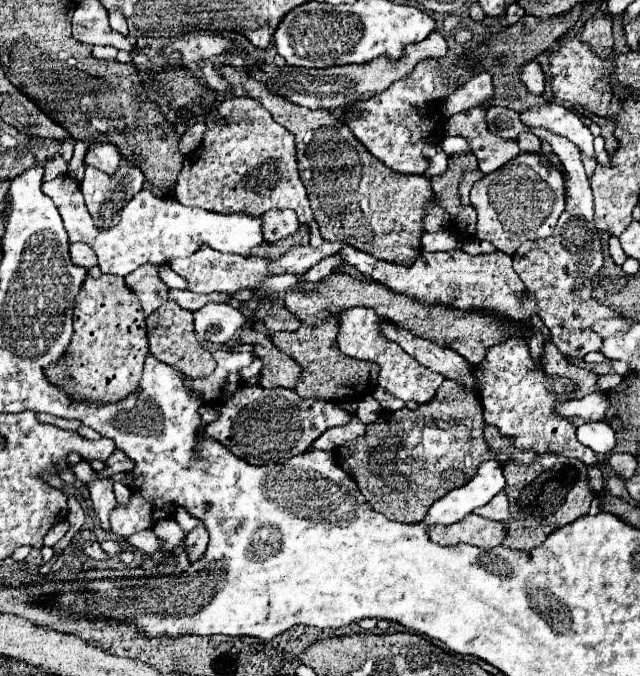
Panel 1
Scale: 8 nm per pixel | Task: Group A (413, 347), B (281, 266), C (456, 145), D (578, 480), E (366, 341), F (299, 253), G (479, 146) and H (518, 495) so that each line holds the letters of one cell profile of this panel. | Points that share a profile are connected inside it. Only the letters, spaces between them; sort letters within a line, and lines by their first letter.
A
B F
C
D H
E
G

